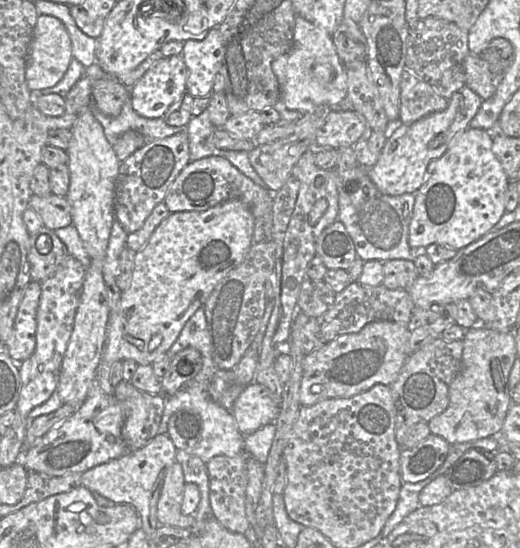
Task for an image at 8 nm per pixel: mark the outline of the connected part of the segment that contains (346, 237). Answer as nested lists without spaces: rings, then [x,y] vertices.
[[[335,221],[316,241],[316,255],[327,269],[348,271],[358,258],[354,243],[344,225]]]

